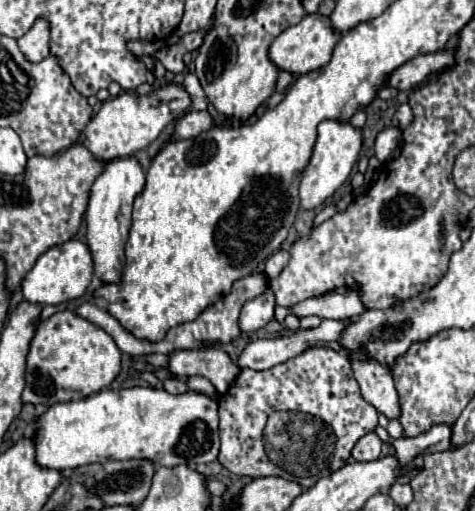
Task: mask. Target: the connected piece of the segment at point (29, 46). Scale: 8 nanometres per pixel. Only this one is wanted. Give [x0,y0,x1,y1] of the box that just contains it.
[17,18,49,62]

